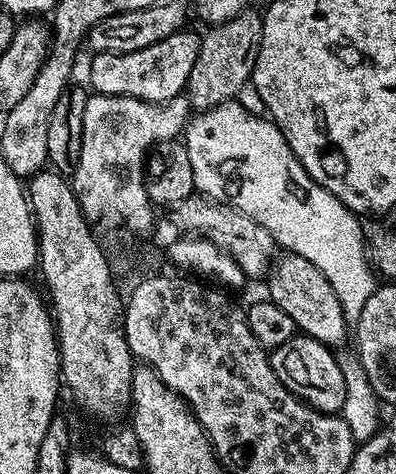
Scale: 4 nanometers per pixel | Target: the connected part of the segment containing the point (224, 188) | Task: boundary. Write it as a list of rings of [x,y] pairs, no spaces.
[[[225,101],[191,116],[184,144],[188,159],[192,159],[195,190],[256,219],[272,235],[275,246],[283,245],[286,253],[308,259],[332,283],[347,326],[357,326],[360,311],[376,288],[376,274],[368,260],[368,237],[364,229],[362,233],[359,214],[313,181],[273,121],[249,113],[240,102]]]

